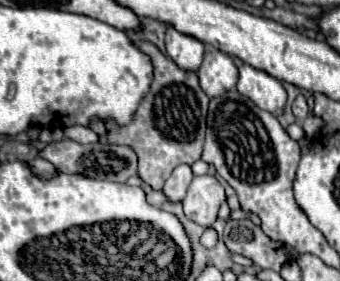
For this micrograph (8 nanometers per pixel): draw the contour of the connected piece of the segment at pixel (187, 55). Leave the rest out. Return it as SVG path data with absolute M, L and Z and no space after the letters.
M168 27L166 53L184 71L198 71L204 57L204 45L198 39L178 33L174 27Z

